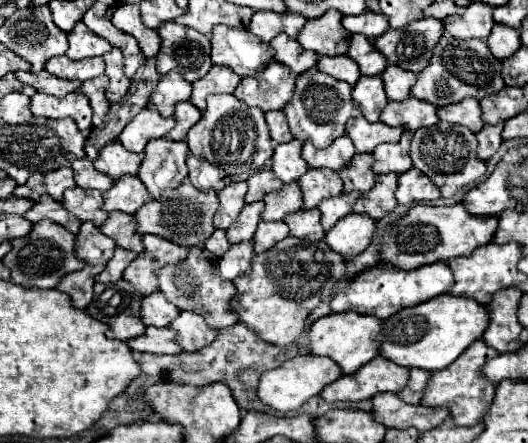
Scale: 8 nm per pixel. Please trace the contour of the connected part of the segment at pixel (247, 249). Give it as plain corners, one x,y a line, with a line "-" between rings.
240,242
232,244
230,250
220,258
220,276
222,280
234,280
240,274
246,274
252,266
252,254
254,254
252,242

